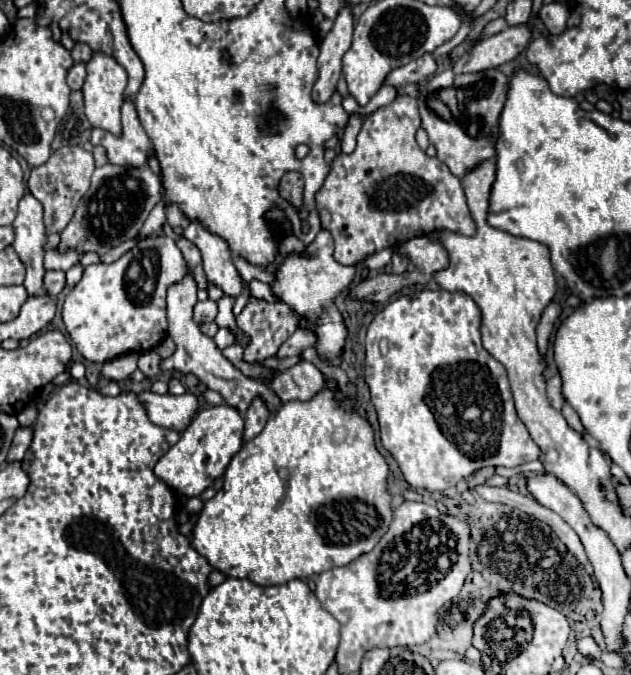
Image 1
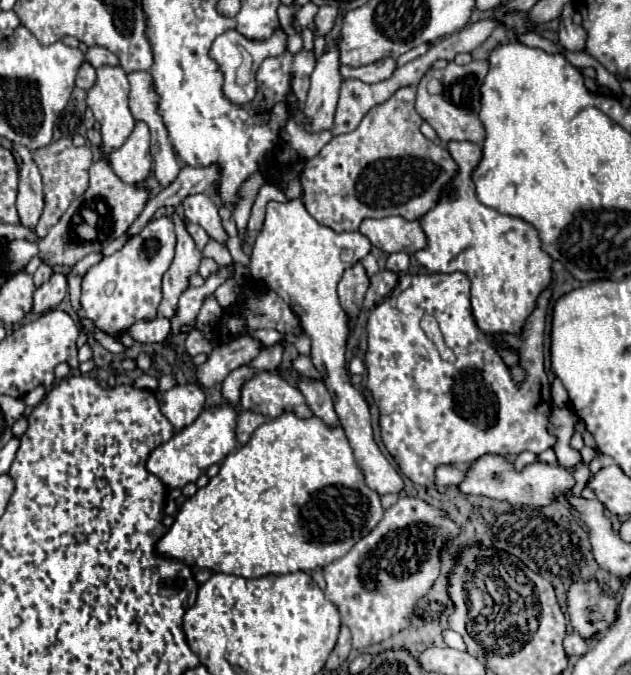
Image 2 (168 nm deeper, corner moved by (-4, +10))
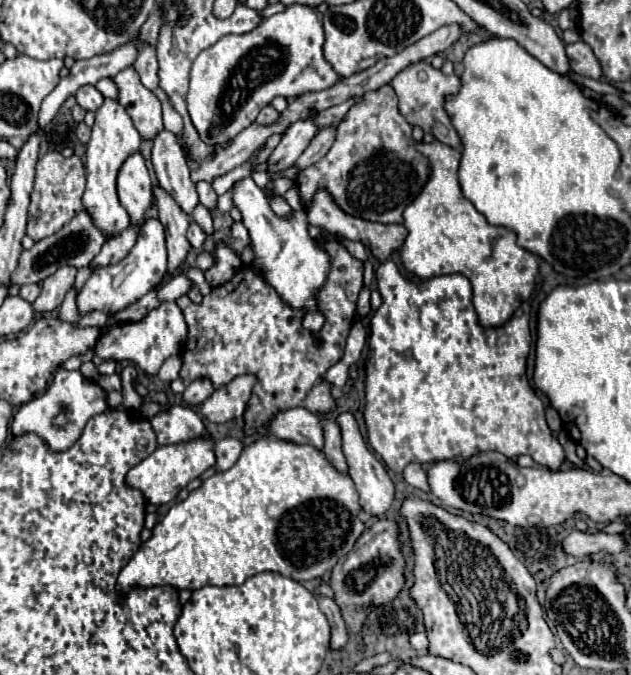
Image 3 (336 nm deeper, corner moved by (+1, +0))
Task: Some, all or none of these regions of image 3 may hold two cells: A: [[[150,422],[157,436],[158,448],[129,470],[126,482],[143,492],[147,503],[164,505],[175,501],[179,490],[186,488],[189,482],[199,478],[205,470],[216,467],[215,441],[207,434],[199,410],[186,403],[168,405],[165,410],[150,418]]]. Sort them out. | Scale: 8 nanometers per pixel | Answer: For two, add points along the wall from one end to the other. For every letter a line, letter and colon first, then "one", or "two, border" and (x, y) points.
A: two, border (206, 434), (192, 437), (186, 441), (158, 446)

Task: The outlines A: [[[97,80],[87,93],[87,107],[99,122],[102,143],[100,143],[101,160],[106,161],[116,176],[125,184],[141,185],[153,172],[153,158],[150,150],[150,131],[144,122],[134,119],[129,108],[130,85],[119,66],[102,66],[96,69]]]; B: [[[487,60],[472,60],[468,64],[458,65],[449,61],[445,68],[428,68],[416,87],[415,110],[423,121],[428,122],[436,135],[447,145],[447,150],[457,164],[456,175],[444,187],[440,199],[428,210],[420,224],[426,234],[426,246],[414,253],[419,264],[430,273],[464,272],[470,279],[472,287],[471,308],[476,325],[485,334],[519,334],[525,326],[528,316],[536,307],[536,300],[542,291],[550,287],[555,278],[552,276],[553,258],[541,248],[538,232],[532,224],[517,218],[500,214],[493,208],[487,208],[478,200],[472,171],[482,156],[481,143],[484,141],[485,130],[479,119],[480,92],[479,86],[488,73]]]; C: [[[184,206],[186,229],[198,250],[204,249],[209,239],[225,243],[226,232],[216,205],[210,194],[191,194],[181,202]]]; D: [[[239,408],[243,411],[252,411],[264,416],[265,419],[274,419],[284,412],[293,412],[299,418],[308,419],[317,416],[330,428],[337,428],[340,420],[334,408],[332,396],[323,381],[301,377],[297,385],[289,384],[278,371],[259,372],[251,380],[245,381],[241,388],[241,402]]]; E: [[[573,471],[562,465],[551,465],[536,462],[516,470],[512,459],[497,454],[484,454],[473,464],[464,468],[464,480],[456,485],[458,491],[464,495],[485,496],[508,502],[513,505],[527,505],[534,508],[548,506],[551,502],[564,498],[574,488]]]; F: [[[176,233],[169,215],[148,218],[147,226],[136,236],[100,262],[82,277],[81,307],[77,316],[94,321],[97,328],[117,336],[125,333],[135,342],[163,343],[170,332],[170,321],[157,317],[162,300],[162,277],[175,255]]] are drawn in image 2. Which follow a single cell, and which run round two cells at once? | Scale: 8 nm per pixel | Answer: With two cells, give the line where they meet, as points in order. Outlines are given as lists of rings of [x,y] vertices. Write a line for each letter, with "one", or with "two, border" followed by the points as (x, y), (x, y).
A: two, border (137, 121), (132, 131), (123, 141), (123, 144), (109, 155), (109, 162)
B: two, border (445, 143), (451, 139), (480, 143)
C: two, border (186, 222), (197, 223), (209, 238)
D: two, border (297, 385), (297, 389), (302, 394), (313, 415)
E: one
F: two, border (157, 317), (138, 319), (124, 332)

